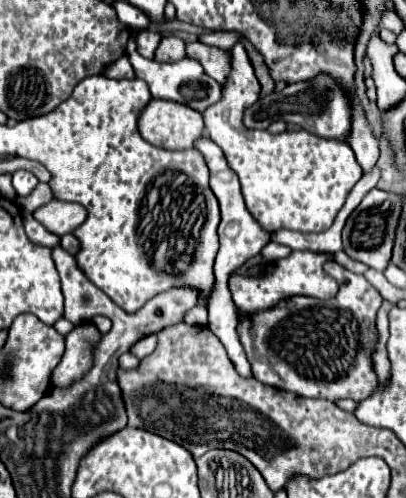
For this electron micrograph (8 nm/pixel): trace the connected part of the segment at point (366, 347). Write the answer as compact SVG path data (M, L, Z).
M327 261L323 269L327 271L327 275L331 275L339 283L339 293L335 299L321 301L321 299L311 299L303 295L285 299L277 303L273 309L257 311L255 317L239 315L237 333L241 337L241 345L247 353L253 377L257 381L277 389L291 391L295 395L303 395L303 397L317 397L317 399L329 399L329 401L339 401L339 399L363 401L379 385L373 369L373 351L379 341L375 319L383 299L363 275L357 275L337 265L335 261Z

